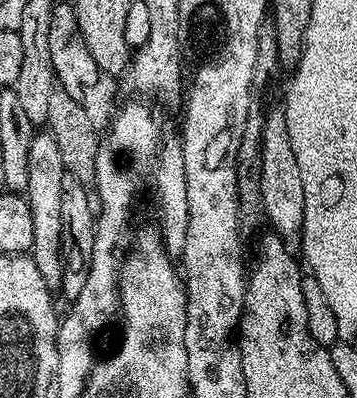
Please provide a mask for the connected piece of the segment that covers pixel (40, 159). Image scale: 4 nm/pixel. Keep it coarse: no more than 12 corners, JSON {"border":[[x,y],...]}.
{"border":[[57,139],[29,143],[25,196],[41,279],[63,284],[61,179]]}

